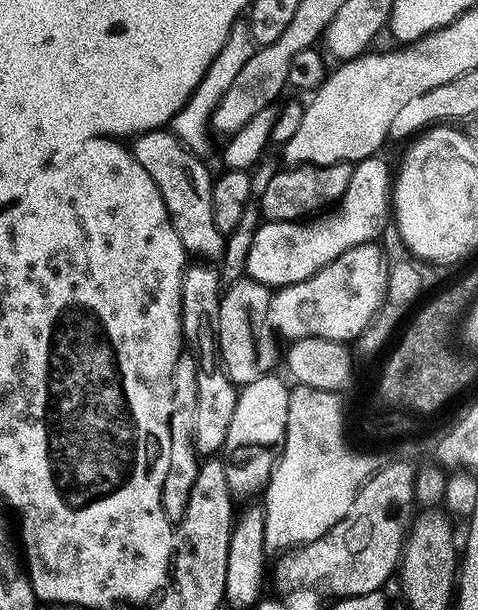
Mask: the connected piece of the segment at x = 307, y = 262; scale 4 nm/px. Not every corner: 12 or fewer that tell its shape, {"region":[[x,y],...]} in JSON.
{"region":[[383,156],[352,165],[333,213],[265,220],[247,276],[269,287],[305,281],[390,217]]}

